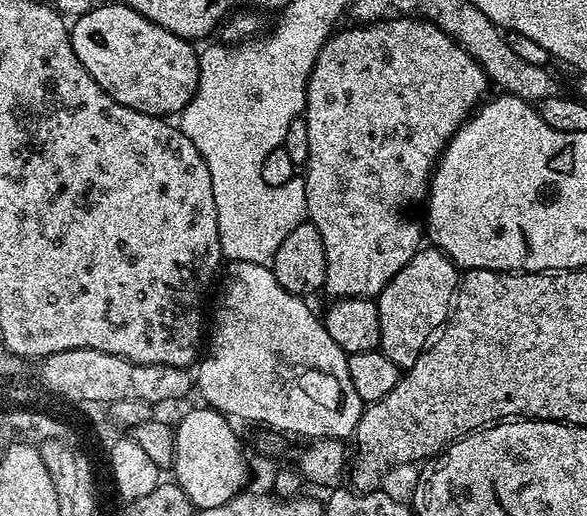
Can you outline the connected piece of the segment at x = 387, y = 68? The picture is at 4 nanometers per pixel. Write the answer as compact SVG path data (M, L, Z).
M395 16L395 17L393 17L393 18L387 18L387 19L385 19L385 20L376 20L376 21L373 21L373 22L370 22L370 23L367 23L367 24L366 24L366 25L365 25L365 26L354 26L354 27L358 27L358 28L346 28L346 29L344 29L344 30L343 30L343 32L341 32L341 30L338 30L338 31L335 31L335 32L334 32L334 33L333 33L333 34L331 34L331 35L330 35L330 36L329 36L329 38L328 38L328 39L327 39L327 40L326 40L326 41L325 41L325 42L324 42L324 46L323 46L323 47L322 47L322 49L321 49L321 50L320 50L320 51L319 51L319 52L318 52L318 57L317 57L317 58L316 58L316 62L315 62L315 63L314 63L314 65L313 65L313 66L312 66L312 74L311 74L311 75L310 75L310 77L309 77L309 78L308 78L308 86L307 86L307 87L306 87L306 106L305 106L305 109L304 109L304 119L305 119L305 122L306 122L306 125L307 125L307 126L308 126L308 158L307 158L307 159L306 159L306 162L305 162L305 165L304 165L304 171L306 171L306 173L304 173L304 179L305 179L305 182L306 182L306 215L307 215L307 217L308 217L308 220L309 220L309 223L311 223L311 224L314 224L314 225L315 225L315 226L316 226L316 230L320 230L320 238L321 238L321 239L322 239L322 241L323 241L323 242L324 242L324 254L325 254L325 255L326 255L326 283L325 283L325 285L324 285L324 292L325 292L325 295L327 295L327 294L328 294L328 295L330 295L330 298L341 298L341 297L344 297L344 296L364 296L364 297L367 297L367 298L377 298L377 297L378 297L378 295L380 295L380 293L381 293L381 292L382 292L382 291L383 291L383 290L384 290L384 286L388 286L388 282L392 282L392 278L396 278L396 274L400 274L400 270L404 270L404 266L408 266L408 262L409 262L409 261L410 261L410 260L411 260L411 259L412 259L412 257L413 257L413 256L414 256L414 255L415 255L415 254L416 254L416 253L418 253L418 250L419 250L419 248L421 248L421 247L423 247L423 244L424 244L424 224L423 224L423 221L422 221L422 220L421 220L421 219L420 219L420 213L421 213L421 212L422 212L422 211L423 211L423 208L424 208L424 205L425 205L425 203L426 203L426 198L427 198L427 195L428 195L428 193L429 193L429 191L430 191L430 178L431 178L431 176L433 176L433 175L434 175L434 169L435 169L435 167L436 167L436 165L437 165L437 163L438 163L438 159L439 159L439 158L441 158L441 157L442 157L442 151L443 151L443 150L445 150L445 148L446 148L446 144L447 144L447 143L448 143L448 141L450 141L450 139L452 139L452 138L453 138L453 137L454 137L454 135L455 135L455 134L456 134L456 130L460 130L460 126L461 126L461 125L462 125L462 124L463 124L463 123L464 123L464 122L465 122L465 121L466 121L466 120L467 120L467 119L468 119L468 118L469 118L469 117L470 117L470 116L473 116L473 115L474 115L474 113L475 113L475 111L476 111L476 109L477 109L477 108L478 108L478 107L479 107L479 105L481 105L481 104L482 104L482 103L483 103L483 101L485 101L485 100L486 100L486 99L487 99L487 96L488 96L488 93L486 93L486 86L487 86L487 88L488 88L488 77L487 77L487 75L486 75L486 72L485 72L485 71L484 71L484 69L482 69L482 68L481 68L481 66L479 66L479 65L478 65L478 63L477 63L477 62L475 62L475 61L474 61L474 59L473 59L473 58L471 58L471 56L469 56L469 55L468 55L468 54L467 54L467 53L466 53L466 52L465 52L465 51L464 51L464 49L463 49L463 48L461 48L461 46L460 46L460 45L459 45L459 44L457 44L457 43L456 43L456 42L455 42L455 41L454 41L454 39L453 39L453 38L451 38L451 36L449 36L449 35L448 35L448 34L444 34L444 30L440 30L440 29L439 29L439 28L438 28L438 27L437 27L437 26L435 26L435 24L432 24L432 23L430 23L430 21L428 21L428 20L420 20L420 19L417 19L417 18L415 18L415 17L412 17L412 16Z

